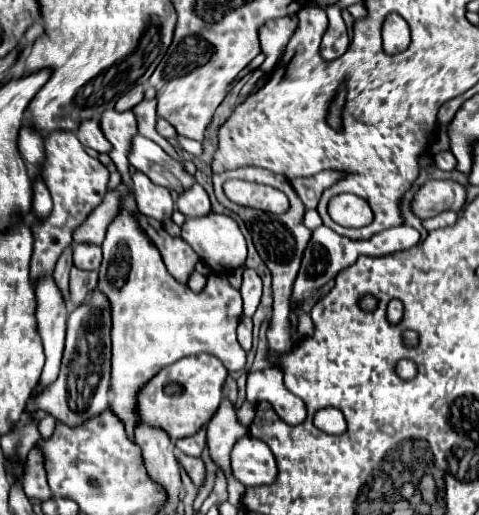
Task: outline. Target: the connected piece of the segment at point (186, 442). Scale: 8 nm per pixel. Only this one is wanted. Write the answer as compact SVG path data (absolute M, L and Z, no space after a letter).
M203 427L201 431L197 431L195 435L191 435L191 437L179 439L175 445L177 445L177 449L183 451L183 453L193 455L193 457L199 457L201 451L203 451L203 447L205 447L205 427Z

